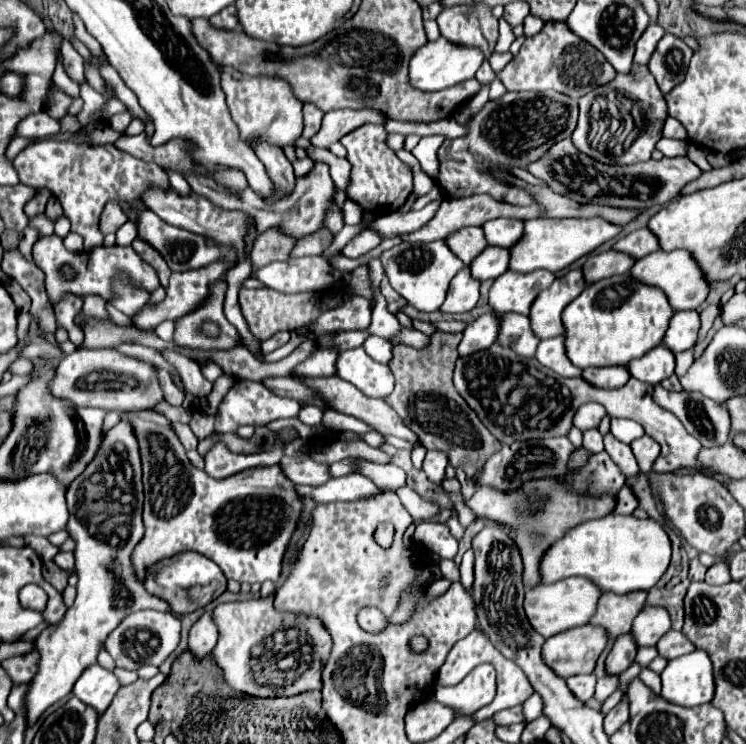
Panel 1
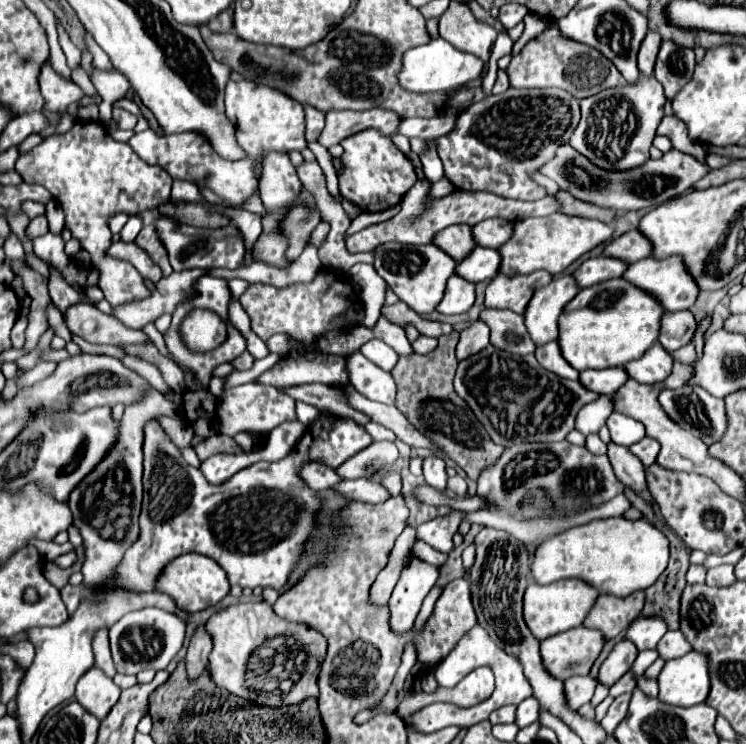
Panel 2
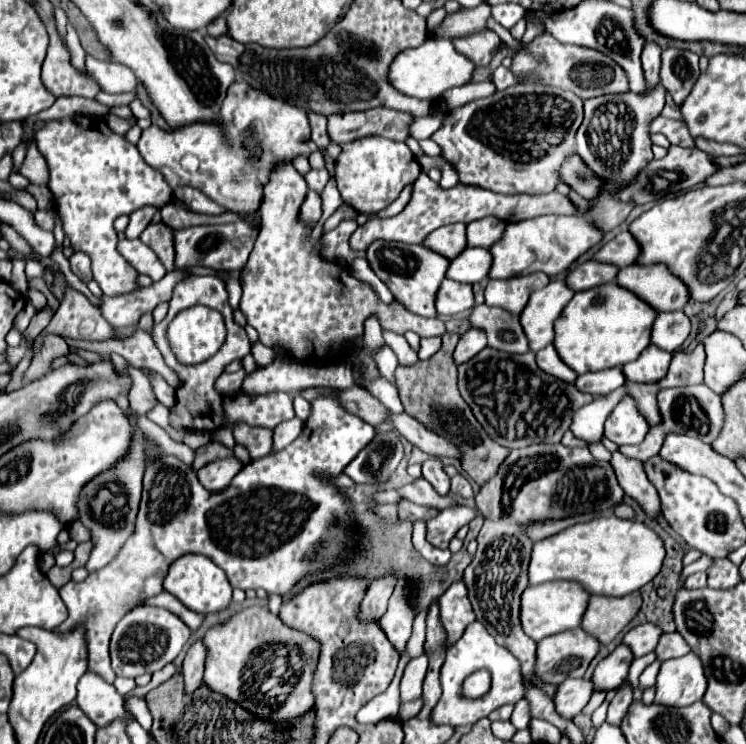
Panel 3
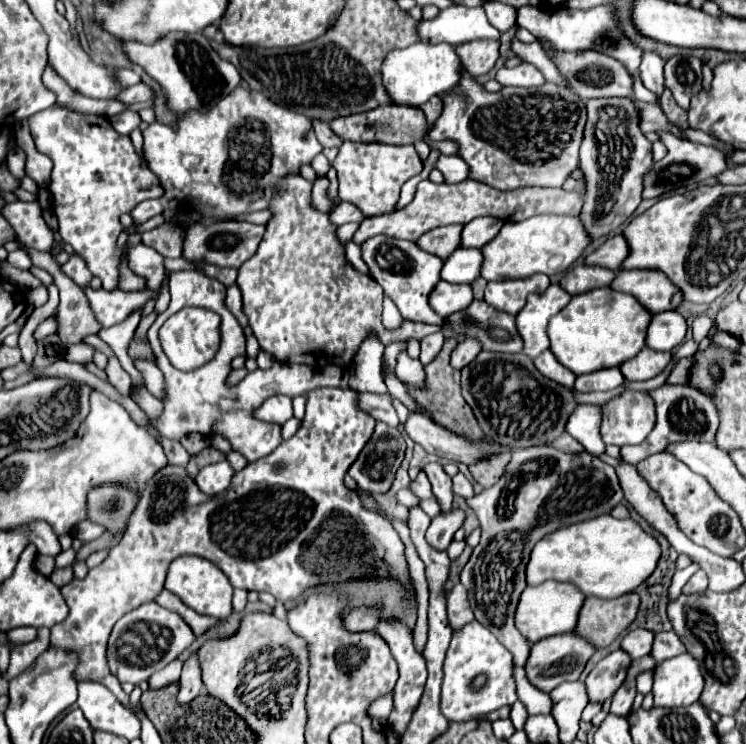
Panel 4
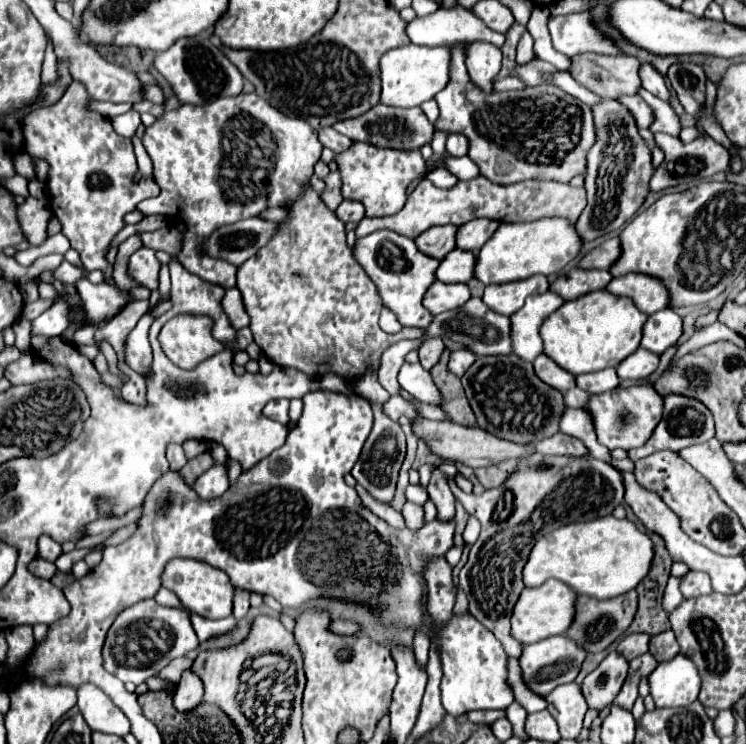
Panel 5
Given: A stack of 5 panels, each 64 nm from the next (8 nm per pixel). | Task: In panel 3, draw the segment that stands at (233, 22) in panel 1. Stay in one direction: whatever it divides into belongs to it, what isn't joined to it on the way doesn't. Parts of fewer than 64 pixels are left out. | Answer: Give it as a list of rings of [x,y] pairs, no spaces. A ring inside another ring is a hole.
[[[220,16],[220,18],[218,18],[218,20],[214,20],[214,22],[210,22],[210,24],[208,24],[208,28],[206,28],[206,34],[214,36],[214,38],[218,38],[218,36],[226,34],[226,20],[224,20],[224,16]]]

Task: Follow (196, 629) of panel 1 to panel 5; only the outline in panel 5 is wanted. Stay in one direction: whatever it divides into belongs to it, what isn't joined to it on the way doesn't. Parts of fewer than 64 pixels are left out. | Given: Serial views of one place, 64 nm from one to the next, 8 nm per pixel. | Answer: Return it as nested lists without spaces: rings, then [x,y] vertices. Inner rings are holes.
[[[186,670],[182,674],[182,680],[176,686],[174,708],[178,712],[190,712],[202,704],[202,696],[204,696],[202,682],[198,680],[198,676],[194,676],[190,670]]]

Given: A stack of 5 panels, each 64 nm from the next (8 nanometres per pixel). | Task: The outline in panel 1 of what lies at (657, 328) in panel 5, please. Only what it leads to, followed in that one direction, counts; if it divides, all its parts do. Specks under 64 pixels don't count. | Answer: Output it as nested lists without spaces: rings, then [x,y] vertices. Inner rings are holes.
[[[696,310],[674,312],[668,330],[664,334],[664,346],[670,348],[672,352],[682,352],[692,348],[696,342],[698,328],[700,328],[700,318]]]

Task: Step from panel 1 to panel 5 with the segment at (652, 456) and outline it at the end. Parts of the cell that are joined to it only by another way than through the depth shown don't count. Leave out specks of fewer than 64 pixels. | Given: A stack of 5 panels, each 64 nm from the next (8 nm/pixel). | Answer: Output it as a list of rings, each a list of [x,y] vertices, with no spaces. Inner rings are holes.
[[[668,396],[668,398],[664,398],[664,416],[662,416],[660,424],[656,426],[654,434],[642,448],[630,450],[628,458],[636,462],[636,460],[650,456],[652,452],[658,452],[658,450],[676,452],[676,450],[682,450],[692,444],[708,442],[710,438],[714,438],[714,420],[712,420],[712,414],[708,412],[708,408],[698,404],[698,400],[690,400],[690,398],[682,398],[682,396]]]

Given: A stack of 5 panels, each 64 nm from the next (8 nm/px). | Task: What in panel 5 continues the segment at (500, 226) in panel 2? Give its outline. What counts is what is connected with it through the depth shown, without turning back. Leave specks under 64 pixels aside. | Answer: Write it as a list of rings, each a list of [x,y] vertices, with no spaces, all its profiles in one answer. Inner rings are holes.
[[[486,218],[470,220],[470,222],[466,222],[466,224],[462,224],[458,228],[458,232],[456,232],[456,246],[462,248],[462,250],[478,252],[490,240],[490,236],[496,232],[498,226],[500,226],[500,222],[486,220]]]

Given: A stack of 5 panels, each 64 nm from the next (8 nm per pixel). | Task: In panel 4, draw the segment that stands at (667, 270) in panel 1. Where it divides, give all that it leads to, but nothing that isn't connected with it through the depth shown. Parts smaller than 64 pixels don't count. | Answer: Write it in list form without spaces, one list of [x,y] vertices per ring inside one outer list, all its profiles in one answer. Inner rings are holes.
[[[624,270],[618,272],[610,288],[632,294],[648,312],[674,310],[682,302],[682,292],[670,284],[666,274],[654,270]]]

